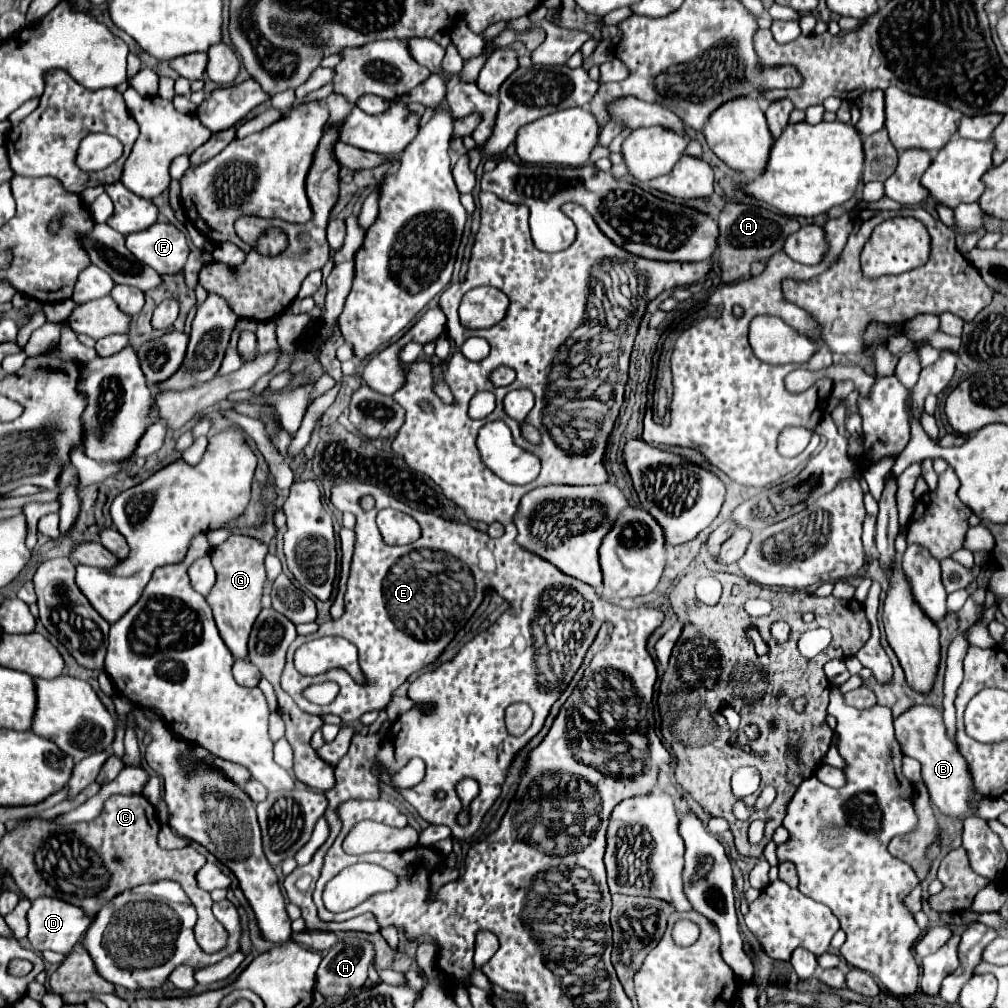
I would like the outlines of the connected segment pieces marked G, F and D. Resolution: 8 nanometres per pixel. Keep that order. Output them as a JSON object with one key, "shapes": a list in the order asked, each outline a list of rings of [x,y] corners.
{"shapes":[[[[229,535],[227,541],[213,547],[209,555],[217,571],[217,581],[205,599],[213,609],[213,617],[225,645],[231,649],[235,657],[241,659],[247,657],[247,637],[261,611],[261,595],[265,585],[265,567],[263,567],[265,555],[267,545],[259,539],[245,535]]],[[[155,223],[141,233],[129,233],[127,249],[161,275],[179,273],[189,255],[185,235],[171,223]]],[[[39,897],[33,901],[31,909],[29,909],[29,935],[27,939],[31,941],[33,951],[57,951],[57,953],[71,953],[71,949],[75,947],[75,943],[81,939],[81,935],[85,933],[85,929],[91,925],[91,917],[77,905],[67,903],[63,899],[57,897]]]]}

